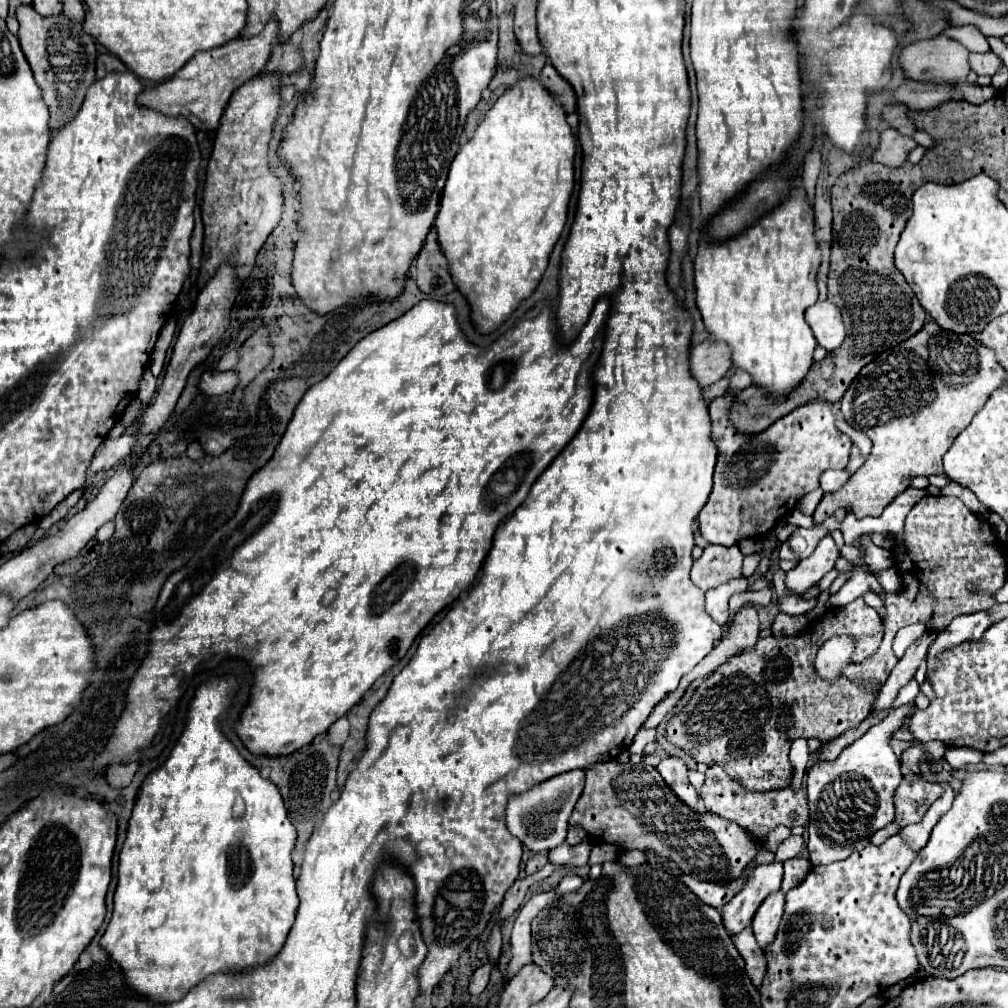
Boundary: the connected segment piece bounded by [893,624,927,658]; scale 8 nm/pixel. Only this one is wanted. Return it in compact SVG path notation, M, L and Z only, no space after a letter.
M911 624L911 626L901 628L901 630L897 632L897 636L895 636L895 642L893 642L895 656L897 656L897 658L903 658L905 650L907 650L913 642L917 642L917 640L925 634L925 630L927 630L925 624Z

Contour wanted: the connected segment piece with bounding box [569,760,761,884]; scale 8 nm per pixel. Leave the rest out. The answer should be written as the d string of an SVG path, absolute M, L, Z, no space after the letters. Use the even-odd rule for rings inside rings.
M601 762L587 770L587 784L569 826L581 826L595 842L613 844L619 850L653 850L657 856L673 860L683 874L693 878L729 884L739 880L755 860L761 846L739 824L719 818L719 814L695 812L681 802L665 784L661 774L649 764ZM665 794L663 798L645 798Z

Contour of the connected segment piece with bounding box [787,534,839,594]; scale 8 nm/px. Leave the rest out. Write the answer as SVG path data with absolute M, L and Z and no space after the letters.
M827 534L825 538L819 540L817 548L813 550L813 554L809 558L801 560L797 564L797 568L787 572L787 586L789 586L789 590L793 590L797 594L803 594L815 582L819 582L829 570L833 570L833 564L835 564L837 558L839 558L839 552L835 548L835 542Z

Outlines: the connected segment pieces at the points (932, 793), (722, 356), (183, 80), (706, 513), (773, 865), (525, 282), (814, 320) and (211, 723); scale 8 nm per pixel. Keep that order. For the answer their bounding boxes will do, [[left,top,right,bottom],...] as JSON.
[[893,778,941,826],[691,340,731,388],[139,18,277,130],[699,394,851,546],[723,860,783,934],[435,76,575,332],[805,300,845,350],[101,674,299,1004]]

